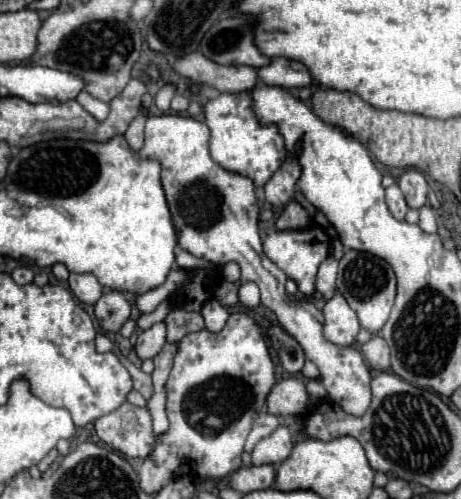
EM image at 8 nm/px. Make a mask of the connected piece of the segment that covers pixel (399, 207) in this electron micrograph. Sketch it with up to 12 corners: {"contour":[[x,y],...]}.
{"contour":[[397,184],[387,188],[389,212],[405,220],[409,210]]}

